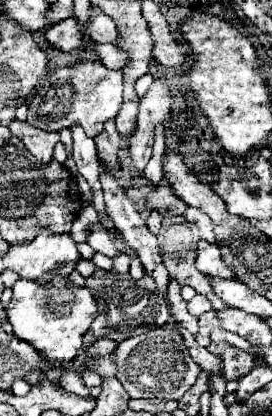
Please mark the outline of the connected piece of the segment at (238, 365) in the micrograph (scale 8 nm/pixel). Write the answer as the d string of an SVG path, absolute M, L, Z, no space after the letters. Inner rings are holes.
M211 342L209 350L223 358L223 372L229 380L235 380L235 378L247 374L253 366L253 356L251 354L247 354L243 350L237 350L235 346L229 346L225 342L219 342L219 344Z

